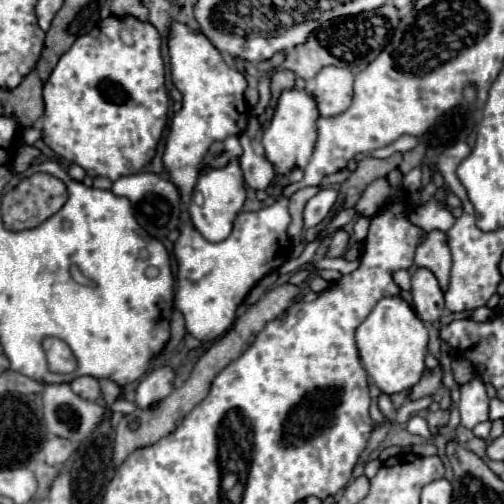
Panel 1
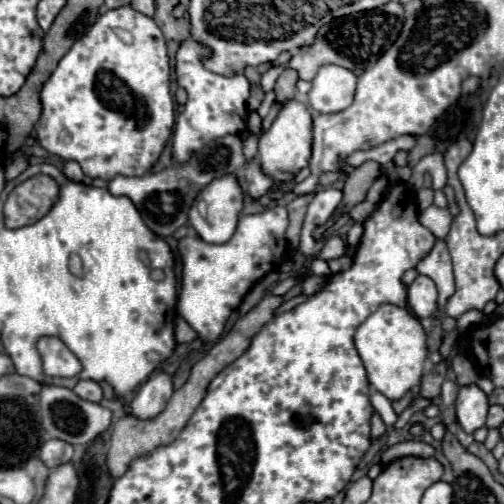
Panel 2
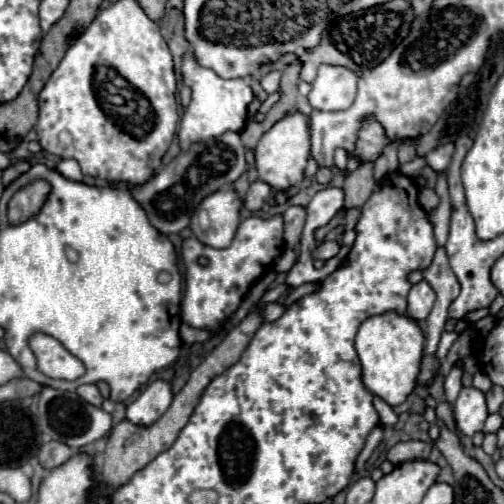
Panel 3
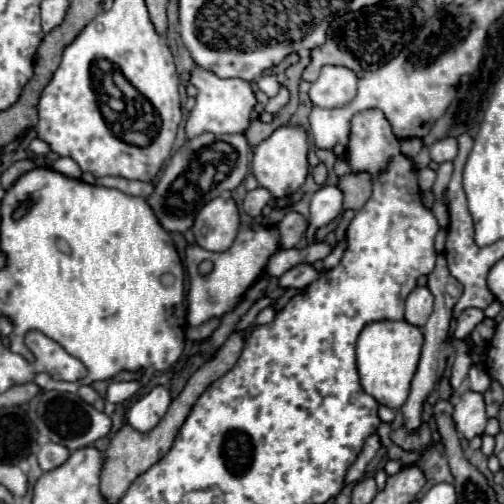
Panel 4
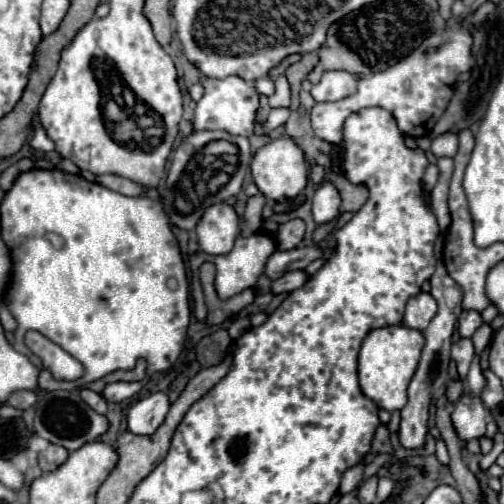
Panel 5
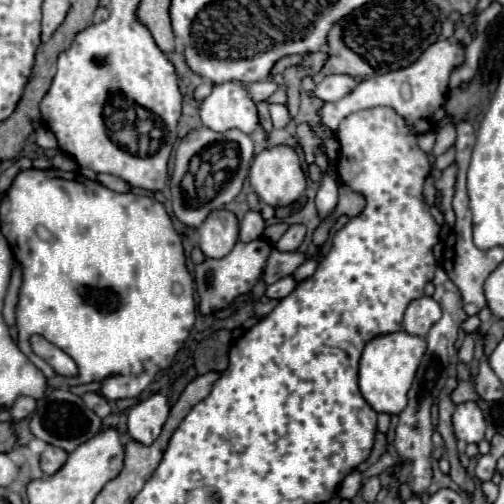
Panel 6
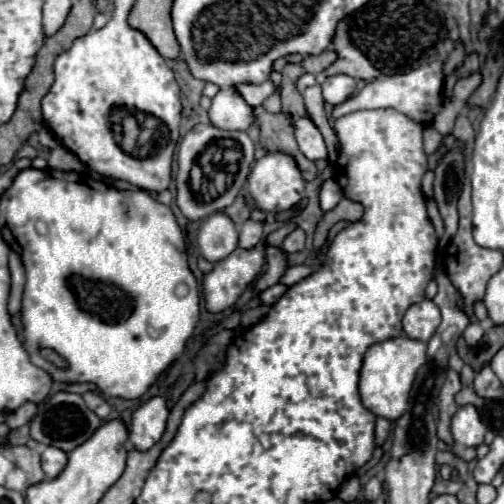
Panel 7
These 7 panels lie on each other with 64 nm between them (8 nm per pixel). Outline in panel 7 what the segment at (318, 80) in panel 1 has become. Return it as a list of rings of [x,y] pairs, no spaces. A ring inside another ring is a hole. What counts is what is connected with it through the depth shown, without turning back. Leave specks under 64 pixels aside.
[[[336,74],[336,76],[328,76],[322,84],[322,94],[324,100],[332,106],[342,104],[344,100],[348,100],[350,96],[354,96],[358,92],[358,80],[354,80],[352,76],[346,74]]]

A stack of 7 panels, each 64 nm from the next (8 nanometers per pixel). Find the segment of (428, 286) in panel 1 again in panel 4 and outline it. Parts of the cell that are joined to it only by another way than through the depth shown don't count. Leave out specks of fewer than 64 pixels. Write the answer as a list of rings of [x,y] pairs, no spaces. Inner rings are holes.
[[[418,286],[406,300],[406,322],[414,326],[424,326],[428,316],[434,310],[434,296],[428,292],[428,288]]]

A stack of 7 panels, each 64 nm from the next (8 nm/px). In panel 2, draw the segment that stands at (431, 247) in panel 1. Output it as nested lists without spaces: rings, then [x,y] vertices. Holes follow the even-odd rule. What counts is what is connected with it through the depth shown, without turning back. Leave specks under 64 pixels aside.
[[[436,240],[432,252],[416,266],[416,270],[434,280],[434,284],[438,288],[438,310],[436,310],[434,318],[442,318],[446,302],[456,292],[454,274],[452,274],[452,262],[450,262],[448,248],[446,248],[444,240]]]

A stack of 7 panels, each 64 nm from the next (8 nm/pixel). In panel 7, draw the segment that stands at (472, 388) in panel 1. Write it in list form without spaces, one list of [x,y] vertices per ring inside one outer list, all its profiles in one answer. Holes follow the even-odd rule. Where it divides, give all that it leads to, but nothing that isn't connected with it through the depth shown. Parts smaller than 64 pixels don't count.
[[[460,406],[452,418],[452,436],[456,444],[466,448],[476,448],[484,442],[486,426],[482,424],[478,410],[474,406]]]

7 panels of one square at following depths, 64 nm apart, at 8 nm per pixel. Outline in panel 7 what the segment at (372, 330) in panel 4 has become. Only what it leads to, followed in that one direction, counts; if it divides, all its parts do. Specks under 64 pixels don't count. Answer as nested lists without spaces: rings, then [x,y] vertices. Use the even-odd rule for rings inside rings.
[[[406,336],[392,338],[368,348],[360,370],[360,398],[362,404],[376,416],[386,420],[398,420],[408,404],[408,394],[414,384],[416,372],[426,360],[426,344],[420,340],[408,340]]]

